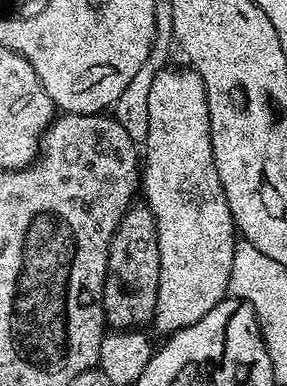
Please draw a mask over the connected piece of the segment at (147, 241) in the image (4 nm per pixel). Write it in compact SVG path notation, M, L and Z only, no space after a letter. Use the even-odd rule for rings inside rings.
M135 203L128 208L112 236L108 251L108 273L104 279L104 318L112 330L140 330L153 323L158 290L157 224L146 204Z

